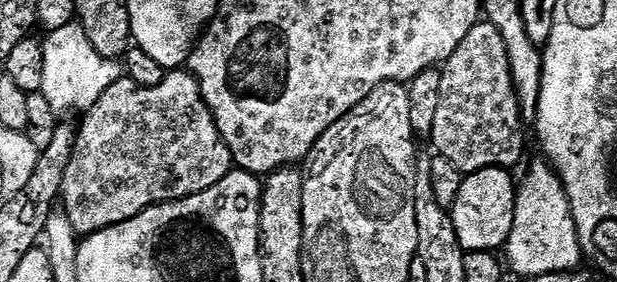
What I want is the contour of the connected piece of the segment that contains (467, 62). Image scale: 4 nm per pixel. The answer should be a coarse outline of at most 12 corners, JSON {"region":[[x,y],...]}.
{"region":[[490,21],[441,69],[429,141],[463,175],[511,171],[525,122]]}

